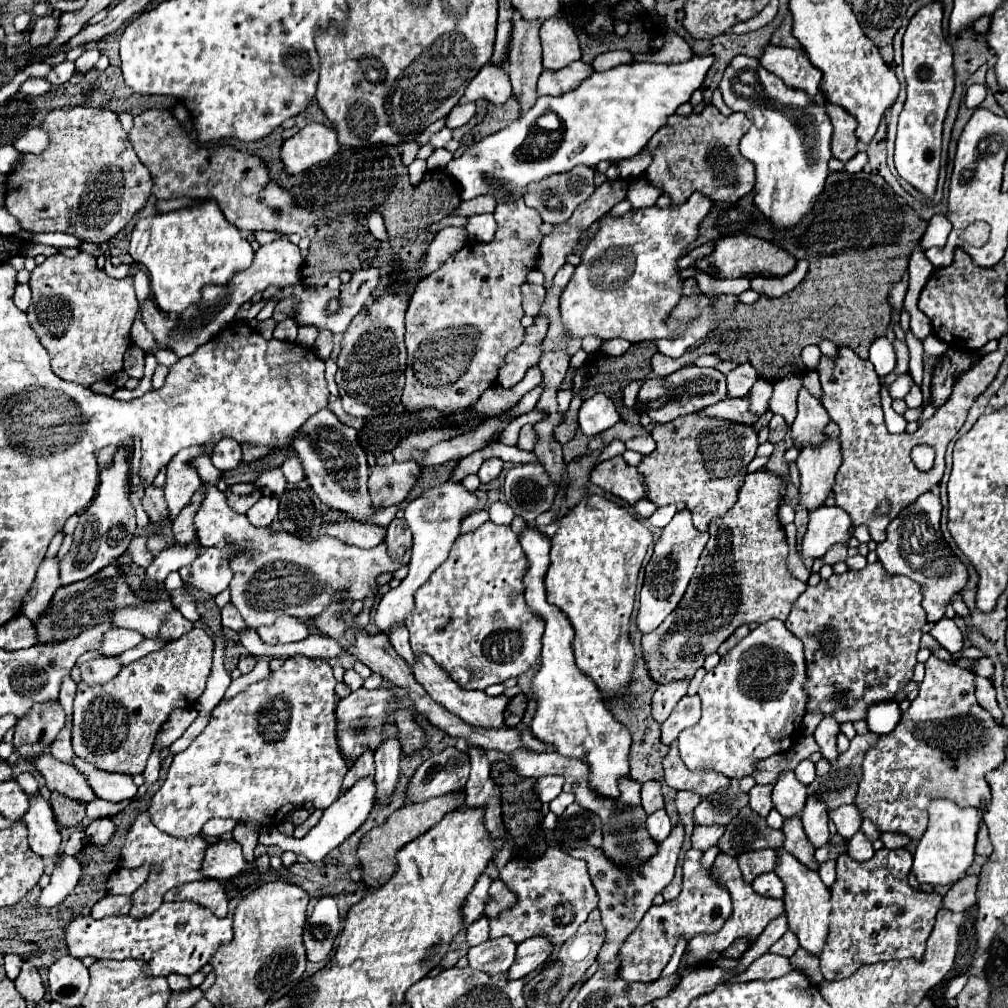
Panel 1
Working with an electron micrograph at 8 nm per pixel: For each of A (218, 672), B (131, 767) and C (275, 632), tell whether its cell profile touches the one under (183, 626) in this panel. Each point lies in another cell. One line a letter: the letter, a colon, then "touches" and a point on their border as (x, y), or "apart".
A: apart
B: touches (181, 637)
C: apart

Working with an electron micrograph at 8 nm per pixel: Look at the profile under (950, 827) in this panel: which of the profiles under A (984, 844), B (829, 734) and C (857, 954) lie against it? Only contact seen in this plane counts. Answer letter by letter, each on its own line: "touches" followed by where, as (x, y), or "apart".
A: touches (977, 837)
B: apart
C: touches (912, 863)

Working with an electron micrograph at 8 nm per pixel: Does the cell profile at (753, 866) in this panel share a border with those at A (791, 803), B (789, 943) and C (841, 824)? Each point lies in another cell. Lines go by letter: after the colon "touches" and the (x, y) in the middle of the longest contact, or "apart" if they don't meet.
A: apart
B: apart
C: apart

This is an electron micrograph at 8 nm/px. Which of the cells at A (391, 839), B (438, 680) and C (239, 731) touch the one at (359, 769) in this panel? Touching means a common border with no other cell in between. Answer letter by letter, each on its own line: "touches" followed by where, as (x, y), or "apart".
A: apart
B: apart
C: touches (342, 781)

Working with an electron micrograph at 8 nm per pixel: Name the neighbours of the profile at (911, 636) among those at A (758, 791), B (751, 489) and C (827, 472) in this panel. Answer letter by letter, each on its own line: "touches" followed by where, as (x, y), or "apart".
A: apart
B: touches (794, 602)
C: apart

